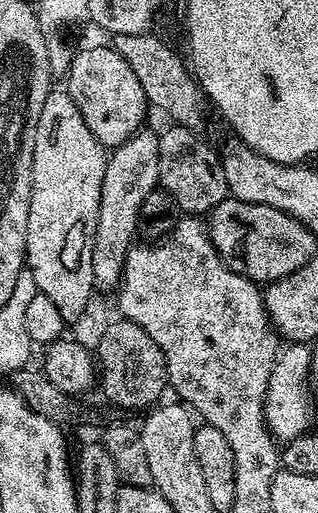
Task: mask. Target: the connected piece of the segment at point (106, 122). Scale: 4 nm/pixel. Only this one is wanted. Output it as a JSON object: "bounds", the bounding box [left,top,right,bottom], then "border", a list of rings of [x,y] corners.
{"bounds":[67,46,150,150],"border":[[[112,46],[105,48],[85,48],[74,51],[67,75],[67,91],[69,96],[79,106],[83,120],[91,126],[95,138],[107,150],[117,148],[127,138],[142,131],[145,120],[145,108],[150,107],[149,100],[143,92],[135,70],[127,64]]]}

